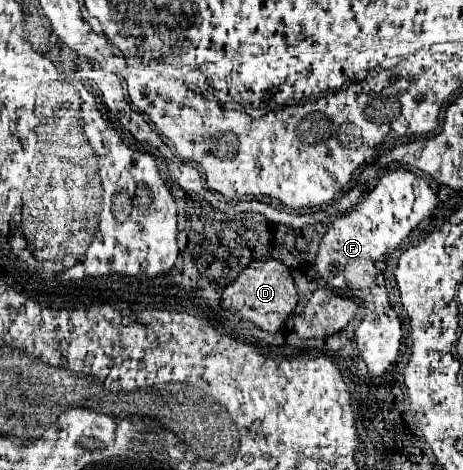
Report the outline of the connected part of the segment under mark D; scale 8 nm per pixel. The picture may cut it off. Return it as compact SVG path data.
M262 259L262 261L250 263L234 279L234 283L224 289L220 305L222 305L222 309L226 309L230 313L240 313L244 319L254 323L258 329L274 335L284 327L290 313L296 309L298 291L296 291L296 285L294 285L288 269L280 261Z

